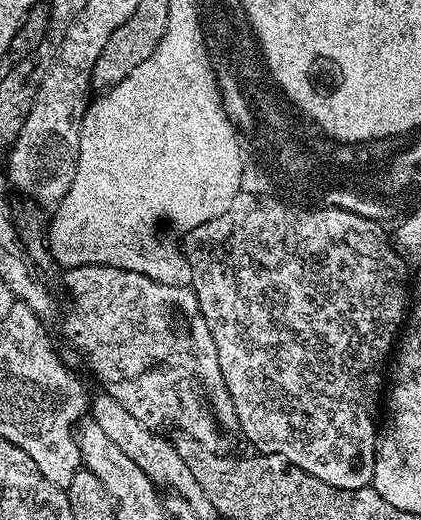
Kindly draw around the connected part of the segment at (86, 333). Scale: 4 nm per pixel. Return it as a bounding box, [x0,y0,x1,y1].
[63,264,220,447]

